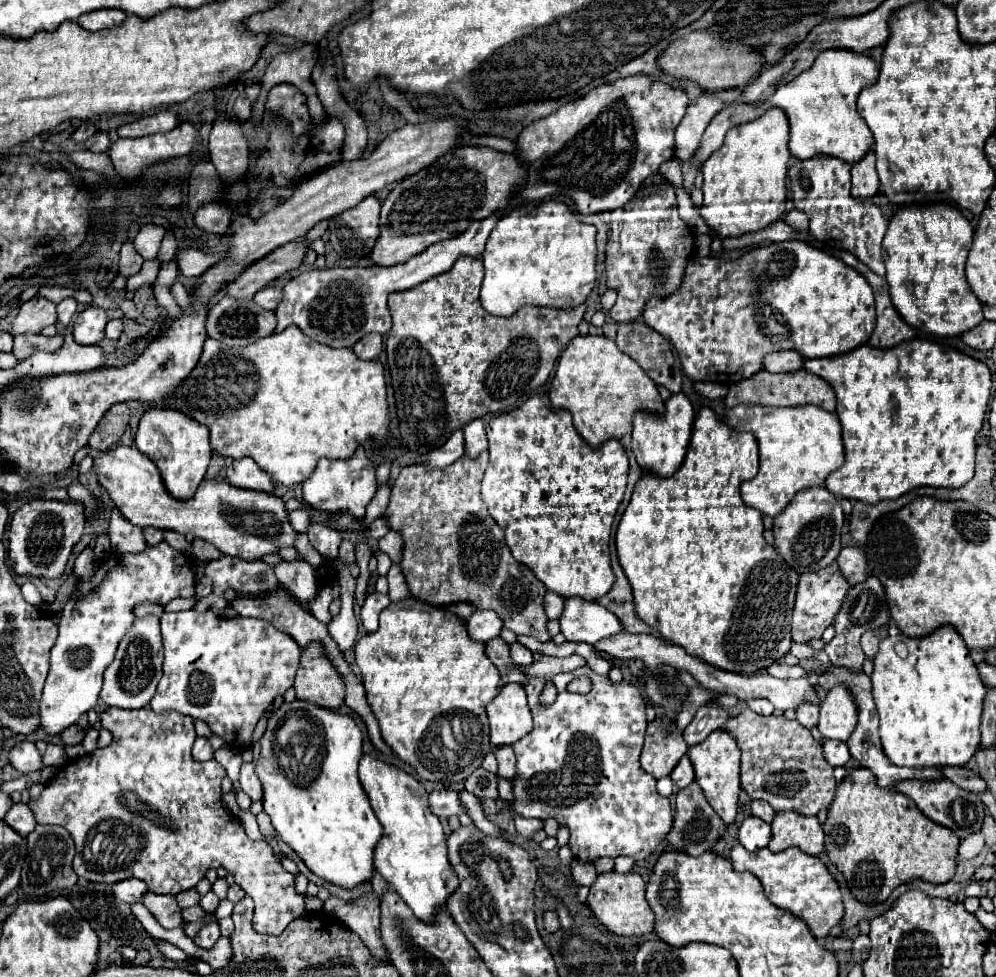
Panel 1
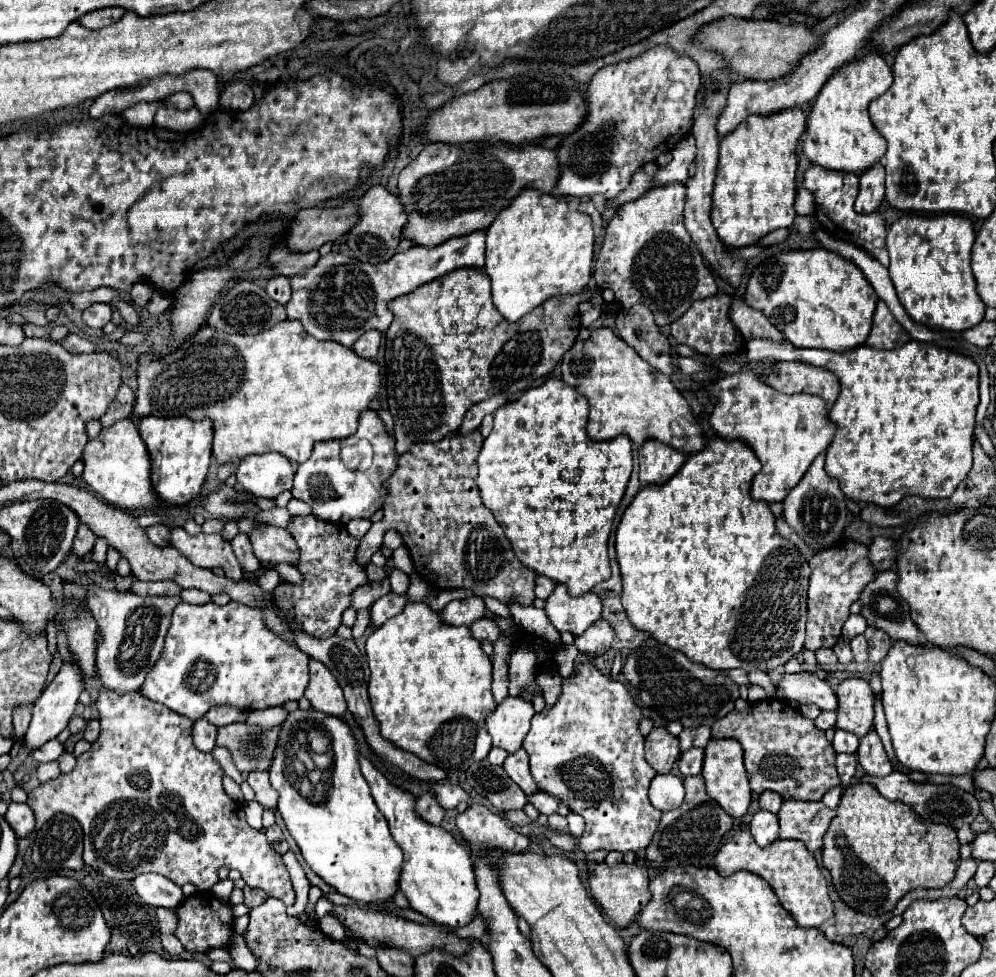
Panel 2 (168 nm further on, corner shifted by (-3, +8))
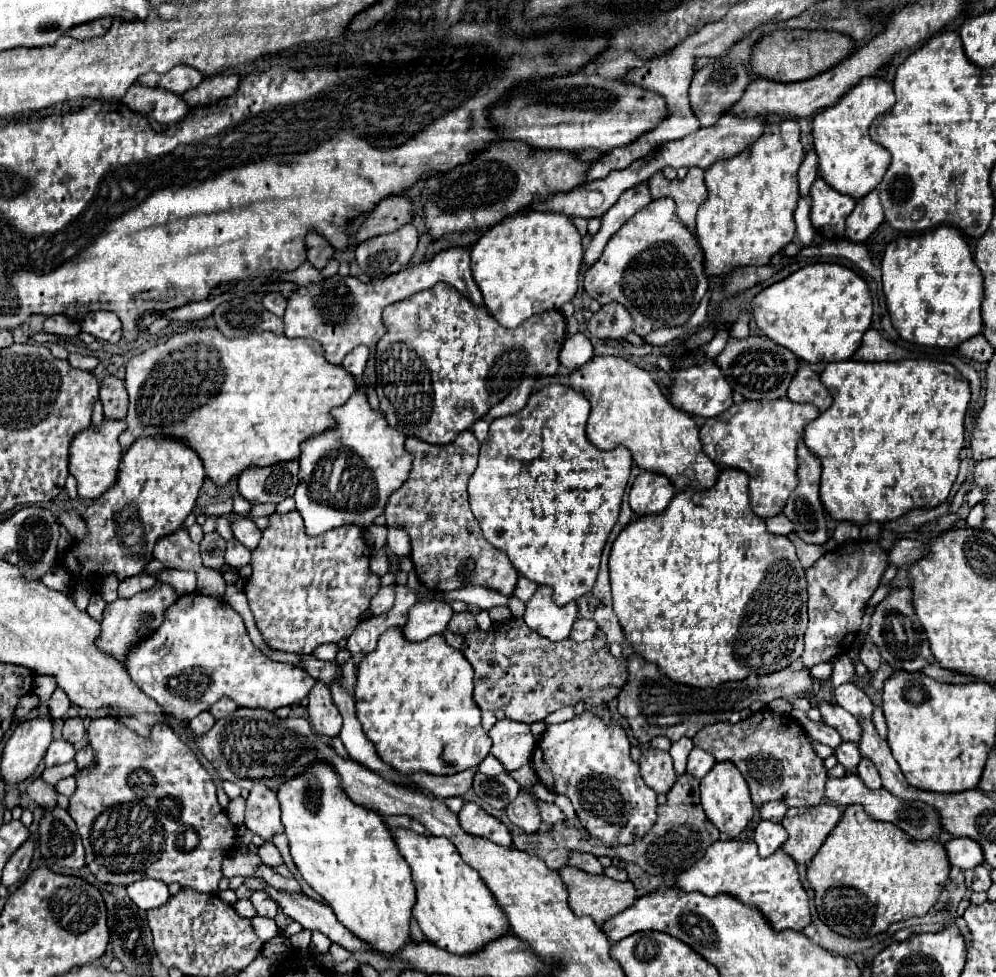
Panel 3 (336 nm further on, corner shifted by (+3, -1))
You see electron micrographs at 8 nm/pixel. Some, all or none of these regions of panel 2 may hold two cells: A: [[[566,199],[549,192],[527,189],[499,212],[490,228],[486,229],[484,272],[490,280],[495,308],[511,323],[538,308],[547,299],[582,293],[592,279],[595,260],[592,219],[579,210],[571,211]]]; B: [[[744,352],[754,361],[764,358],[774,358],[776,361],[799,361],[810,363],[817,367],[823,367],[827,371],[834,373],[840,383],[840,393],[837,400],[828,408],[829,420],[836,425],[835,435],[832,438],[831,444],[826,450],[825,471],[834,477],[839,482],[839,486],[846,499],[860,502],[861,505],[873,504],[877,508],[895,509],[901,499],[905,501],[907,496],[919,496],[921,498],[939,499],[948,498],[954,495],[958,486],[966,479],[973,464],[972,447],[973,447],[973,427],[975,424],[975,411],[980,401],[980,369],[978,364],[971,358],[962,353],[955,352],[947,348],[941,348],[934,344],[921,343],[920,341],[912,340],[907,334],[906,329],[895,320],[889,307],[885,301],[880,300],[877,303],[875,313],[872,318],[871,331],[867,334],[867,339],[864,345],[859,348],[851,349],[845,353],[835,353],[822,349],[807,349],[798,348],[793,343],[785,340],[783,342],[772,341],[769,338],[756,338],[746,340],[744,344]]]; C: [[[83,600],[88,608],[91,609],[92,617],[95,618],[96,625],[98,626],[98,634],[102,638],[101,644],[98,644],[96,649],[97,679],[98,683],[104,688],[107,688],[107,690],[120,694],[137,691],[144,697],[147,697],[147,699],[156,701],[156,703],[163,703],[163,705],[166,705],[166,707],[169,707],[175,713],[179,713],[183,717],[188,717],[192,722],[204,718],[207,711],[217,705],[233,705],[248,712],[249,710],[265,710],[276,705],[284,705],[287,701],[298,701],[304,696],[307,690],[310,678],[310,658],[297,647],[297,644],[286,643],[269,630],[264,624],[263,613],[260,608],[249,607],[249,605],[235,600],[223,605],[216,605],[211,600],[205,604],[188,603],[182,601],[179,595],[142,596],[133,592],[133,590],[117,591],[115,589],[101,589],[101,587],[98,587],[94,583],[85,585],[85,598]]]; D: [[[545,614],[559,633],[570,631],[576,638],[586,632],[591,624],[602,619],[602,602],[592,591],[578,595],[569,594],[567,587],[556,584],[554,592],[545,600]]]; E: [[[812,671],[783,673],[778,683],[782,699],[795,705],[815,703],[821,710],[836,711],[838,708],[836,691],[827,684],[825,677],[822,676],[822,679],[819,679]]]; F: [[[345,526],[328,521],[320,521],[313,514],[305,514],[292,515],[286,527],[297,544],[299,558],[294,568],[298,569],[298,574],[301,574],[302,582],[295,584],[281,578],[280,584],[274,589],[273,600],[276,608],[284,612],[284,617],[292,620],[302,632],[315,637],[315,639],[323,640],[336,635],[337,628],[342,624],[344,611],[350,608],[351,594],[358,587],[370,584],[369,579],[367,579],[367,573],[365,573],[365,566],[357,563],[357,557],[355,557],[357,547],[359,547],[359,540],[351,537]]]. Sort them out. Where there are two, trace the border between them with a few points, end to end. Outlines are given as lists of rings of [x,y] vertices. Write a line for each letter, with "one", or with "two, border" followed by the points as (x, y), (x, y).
A: one
B: two, border (912, 340), (908, 340), (892, 349), (877, 349), (864, 344)
C: two, border (181, 600), (174, 607), (171, 615), (161, 655), (146, 674), (138, 691)
D: one
E: one
F: one

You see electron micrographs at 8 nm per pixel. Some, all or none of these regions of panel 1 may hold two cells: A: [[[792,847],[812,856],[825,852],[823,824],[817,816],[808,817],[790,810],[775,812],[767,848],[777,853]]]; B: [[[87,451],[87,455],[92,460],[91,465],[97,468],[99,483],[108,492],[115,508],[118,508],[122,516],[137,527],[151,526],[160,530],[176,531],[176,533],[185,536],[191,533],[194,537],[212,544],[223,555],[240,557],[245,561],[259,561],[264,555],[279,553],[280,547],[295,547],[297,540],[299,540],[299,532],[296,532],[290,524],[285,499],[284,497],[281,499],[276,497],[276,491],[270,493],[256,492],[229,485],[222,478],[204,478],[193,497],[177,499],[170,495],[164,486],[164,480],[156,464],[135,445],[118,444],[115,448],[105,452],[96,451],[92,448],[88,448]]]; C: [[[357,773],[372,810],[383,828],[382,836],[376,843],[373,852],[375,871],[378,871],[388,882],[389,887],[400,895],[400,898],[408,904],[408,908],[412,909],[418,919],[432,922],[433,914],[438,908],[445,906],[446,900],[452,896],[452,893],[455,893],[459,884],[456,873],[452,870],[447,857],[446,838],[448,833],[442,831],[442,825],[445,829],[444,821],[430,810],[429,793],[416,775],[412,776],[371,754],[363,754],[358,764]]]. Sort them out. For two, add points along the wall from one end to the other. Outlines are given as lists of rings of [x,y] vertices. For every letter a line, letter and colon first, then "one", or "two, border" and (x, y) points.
A: one
B: one
C: one

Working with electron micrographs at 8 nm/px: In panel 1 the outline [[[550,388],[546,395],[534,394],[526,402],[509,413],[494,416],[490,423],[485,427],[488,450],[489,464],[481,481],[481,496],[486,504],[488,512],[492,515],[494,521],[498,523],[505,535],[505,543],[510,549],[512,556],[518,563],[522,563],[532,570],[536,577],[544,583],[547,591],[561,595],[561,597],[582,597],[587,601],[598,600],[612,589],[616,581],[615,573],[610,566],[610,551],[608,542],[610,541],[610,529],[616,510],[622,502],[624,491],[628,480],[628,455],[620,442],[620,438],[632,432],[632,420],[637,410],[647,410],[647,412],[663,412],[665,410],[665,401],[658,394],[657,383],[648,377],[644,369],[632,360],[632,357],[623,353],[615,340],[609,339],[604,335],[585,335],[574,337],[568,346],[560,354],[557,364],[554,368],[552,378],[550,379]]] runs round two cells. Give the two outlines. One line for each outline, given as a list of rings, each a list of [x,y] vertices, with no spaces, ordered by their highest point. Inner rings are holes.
[[[585,335],[574,337],[560,354],[550,379],[548,397],[552,406],[567,409],[573,419],[579,435],[593,448],[603,445],[608,439],[620,439],[632,432],[632,420],[637,410],[647,412],[663,412],[665,401],[658,394],[657,383],[648,377],[644,369],[623,353],[615,340],[604,335]]]
[[[534,394],[521,407],[517,407],[517,409],[509,411],[509,413],[494,416],[489,422],[485,427],[488,440],[487,453],[489,453],[489,464],[481,481],[481,496],[488,512],[490,512],[494,521],[498,523],[502,532],[504,532],[505,543],[508,549],[510,549],[512,556],[518,563],[522,563],[522,565],[532,570],[536,577],[544,583],[547,591],[552,591],[565,598],[582,597],[582,599],[587,601],[598,600],[600,597],[603,597],[605,593],[608,593],[609,589],[612,589],[616,581],[615,573],[610,566],[611,558],[608,542],[610,541],[612,522],[614,522],[616,510],[618,510],[620,502],[623,500],[622,497],[624,497],[624,491],[626,491],[629,475],[628,455],[626,455],[627,451],[625,451],[622,443],[618,439],[611,438],[605,441],[603,445],[595,448],[588,445],[576,431],[570,412],[567,409],[552,406],[547,394]]]

